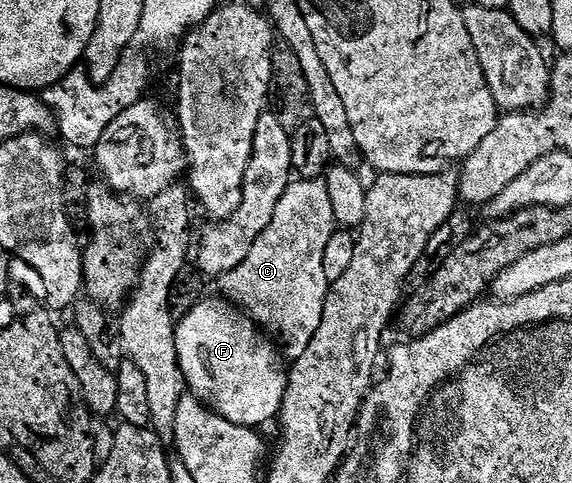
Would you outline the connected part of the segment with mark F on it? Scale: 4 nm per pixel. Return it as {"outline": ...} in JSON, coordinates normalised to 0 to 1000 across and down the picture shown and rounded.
{"outline":[[[358,619],[346,627],[346,636],[339,636],[339,644],[313,658],[308,673],[308,725],[327,812],[388,859],[388,867],[411,880],[427,880],[432,888],[448,888],[467,872],[481,874],[488,865],[503,799],[498,741],[476,700],[463,694],[455,675],[404,623]]]}

